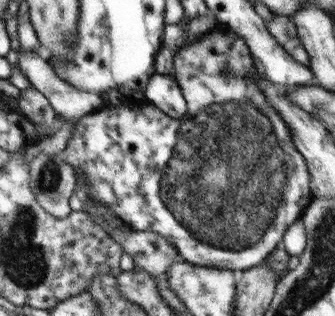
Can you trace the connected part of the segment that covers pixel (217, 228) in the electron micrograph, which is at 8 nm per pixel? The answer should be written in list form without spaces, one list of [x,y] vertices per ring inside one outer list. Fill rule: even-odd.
[[[218,24],[209,34],[206,33],[202,38],[202,46],[199,40],[194,44],[182,47],[173,56],[173,68],[176,81],[181,87],[183,97],[187,102],[187,114],[179,119],[168,116],[159,108],[156,108],[148,101],[136,102],[129,97],[126,105],[122,107],[113,107],[105,105],[103,108],[89,112],[86,116],[78,119],[73,126],[72,136],[67,144],[65,160],[72,165],[74,172],[78,176],[78,188],[76,192],[84,197],[86,194],[95,196],[99,202],[105,202],[111,207],[123,224],[126,224],[130,230],[155,232],[161,234],[168,243],[174,246],[186,263],[194,264],[207,268],[226,269],[230,271],[246,271],[257,264],[264,263],[264,260],[272,254],[282,240],[284,233],[296,219],[302,218],[302,214],[312,199],[311,186],[309,179],[309,170],[304,156],[297,151],[293,143],[291,130],[285,125],[281,114],[269,103],[265,94],[259,89],[259,86],[252,80],[247,79],[249,72],[261,71],[257,60],[253,58],[246,42],[243,38],[230,27],[224,24]]]

